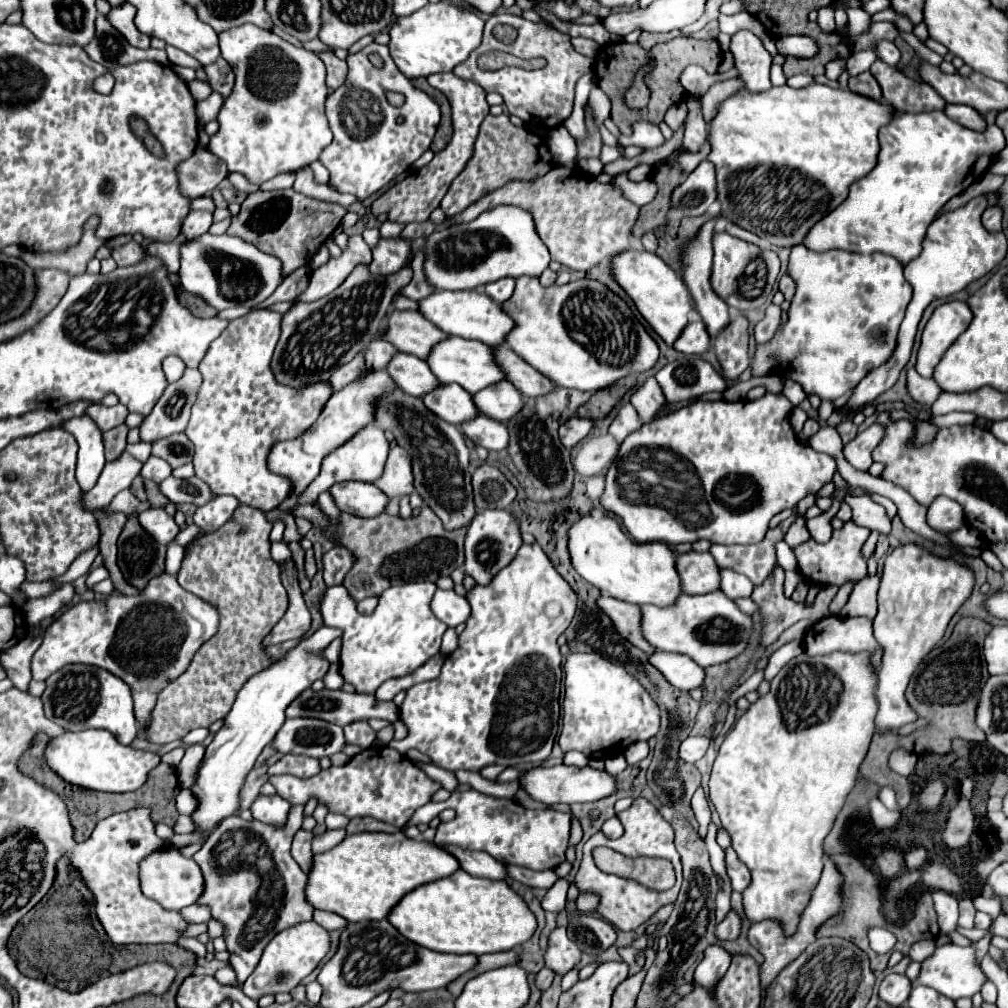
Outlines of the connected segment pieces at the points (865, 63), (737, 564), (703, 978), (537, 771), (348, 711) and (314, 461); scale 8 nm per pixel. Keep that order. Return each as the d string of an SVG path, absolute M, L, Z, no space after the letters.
M856 52L848 58L846 62L846 70L850 76L858 76L862 72L868 70L868 66L874 62L874 54L872 52Z
M792 508L792 516L784 520L780 526L768 530L766 540L752 546L720 546L712 544L710 552L718 566L732 568L752 580L754 586L760 586L778 566L774 544L784 538L788 526L798 518L798 508Z
M722 946L706 948L704 960L696 966L694 982L702 984L702 988L706 988L714 996L714 988L718 986L720 978L730 968L730 962L732 962L732 956Z
M564 764L560 766L532 766L528 770L524 770L518 778L520 788L536 802L542 804L574 804L574 802L596 802L602 800L610 794L614 794L616 790L616 782L614 776L610 776L606 770L594 770L590 766L586 768L566 768Z
M308 688L286 708L286 718L318 718L318 720L332 722L338 726L346 726L354 720L370 720L370 718L382 718L388 722L396 722L398 708L394 702L374 700L372 694L358 694L358 692L348 694L344 690L328 690L328 688L314 692L312 688Z
M384 370L382 372L368 372L360 380L350 382L346 388L342 388L342 392L336 392L326 402L318 420L304 434L300 434L298 438L292 438L292 440L276 442L270 448L268 470L290 480L290 494L296 494L296 496L302 494L310 486L310 482L318 476L320 462L326 456L326 452L332 452L334 448L338 448L338 444L344 444L350 436L354 436L354 432L358 432L362 426L370 424L374 420L376 398L388 390L394 390L394 388L396 386L392 384L390 376L386 376Z

